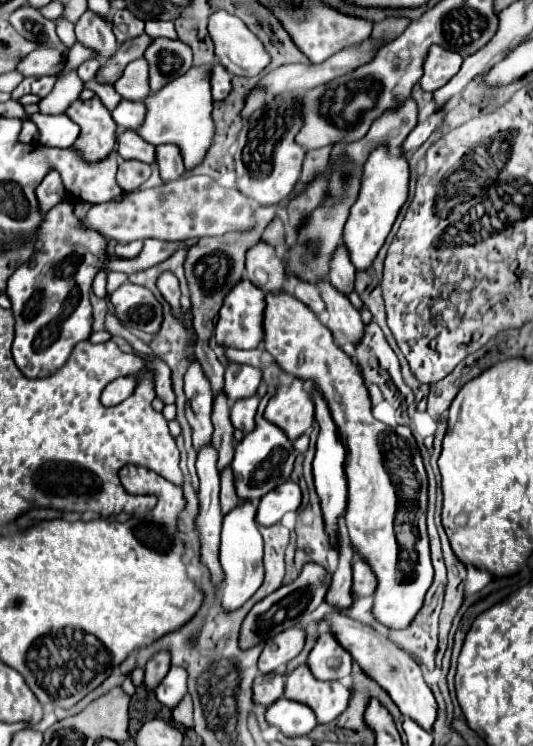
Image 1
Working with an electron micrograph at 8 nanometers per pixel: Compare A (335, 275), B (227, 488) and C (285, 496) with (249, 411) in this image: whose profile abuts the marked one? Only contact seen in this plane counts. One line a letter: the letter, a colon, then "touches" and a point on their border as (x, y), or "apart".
A: apart
B: apart
C: apart

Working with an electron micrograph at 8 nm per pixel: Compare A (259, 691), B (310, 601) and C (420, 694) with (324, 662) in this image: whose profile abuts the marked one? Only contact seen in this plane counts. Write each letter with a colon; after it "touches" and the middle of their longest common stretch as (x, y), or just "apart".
A: apart
B: apart
C: touches (342, 645)

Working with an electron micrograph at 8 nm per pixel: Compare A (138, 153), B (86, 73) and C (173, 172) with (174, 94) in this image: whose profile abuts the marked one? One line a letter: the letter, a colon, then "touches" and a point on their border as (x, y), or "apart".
A: touches (143, 139)
B: apart
C: touches (180, 150)

